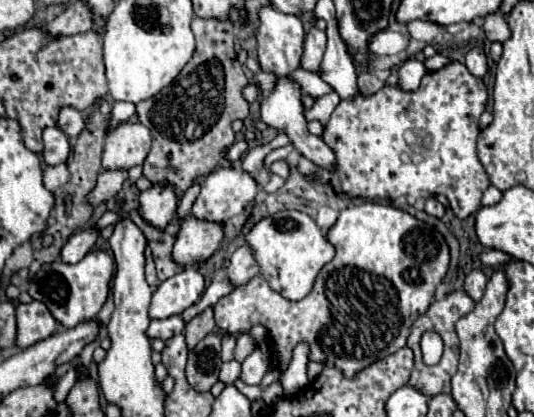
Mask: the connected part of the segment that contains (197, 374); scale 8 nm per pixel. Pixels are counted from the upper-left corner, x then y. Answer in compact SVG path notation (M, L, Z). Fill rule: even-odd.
M207 334L187 356L187 380L197 392L209 392L219 380L221 338Z

